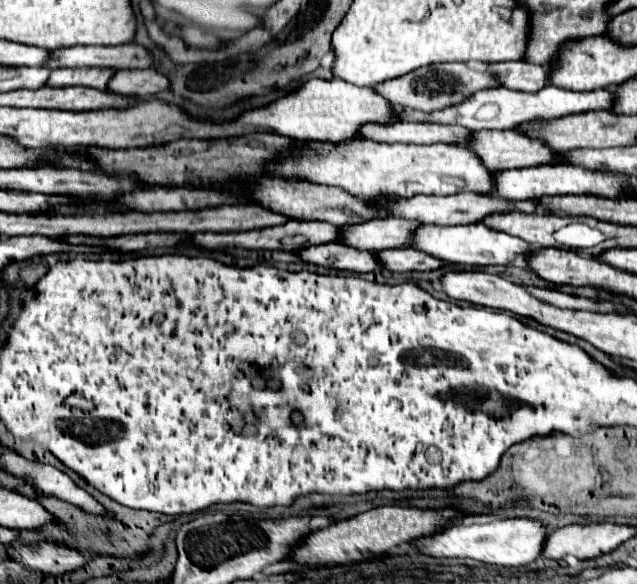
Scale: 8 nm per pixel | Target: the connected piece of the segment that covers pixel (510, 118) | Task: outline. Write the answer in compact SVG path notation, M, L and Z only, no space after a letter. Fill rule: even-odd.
M555 85L543 87L537 93L525 93L525 91L513 91L513 89L489 89L489 91L479 91L477 95L469 97L469 101L449 107L445 111L435 111L433 115L421 115L413 111L411 115L405 113L405 121L437 121L437 123L459 123L463 127L469 127L471 131L481 131L481 129L515 129L521 123L535 121L535 119L559 119L565 115L577 115L577 113L587 113L587 111L611 111L615 103L615 95L609 89L601 91L589 91L589 93L577 93L577 91L567 91Z

